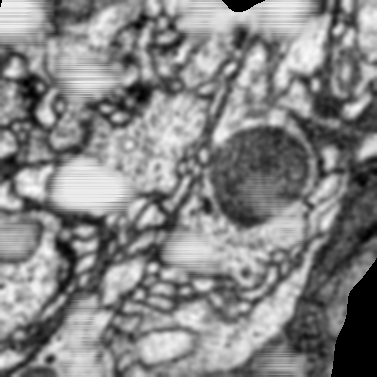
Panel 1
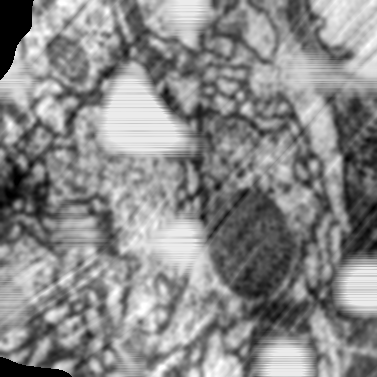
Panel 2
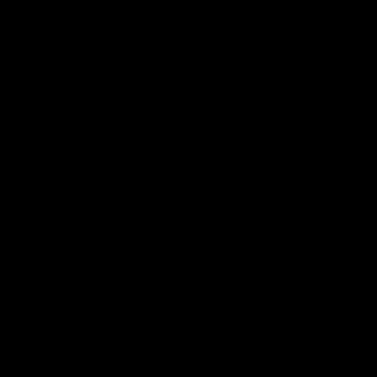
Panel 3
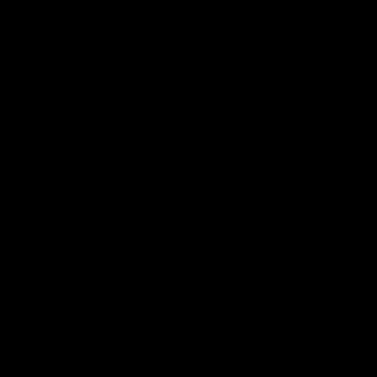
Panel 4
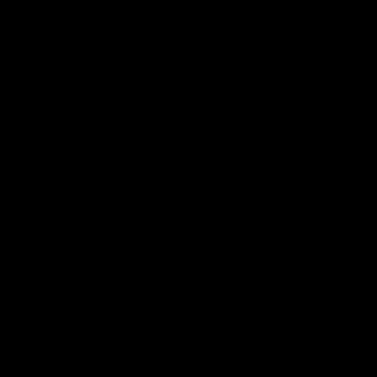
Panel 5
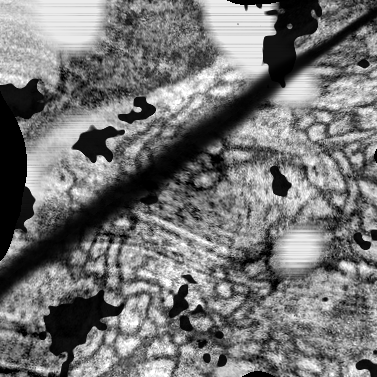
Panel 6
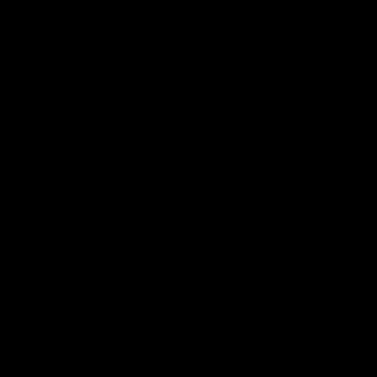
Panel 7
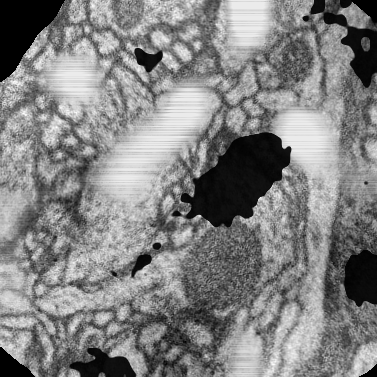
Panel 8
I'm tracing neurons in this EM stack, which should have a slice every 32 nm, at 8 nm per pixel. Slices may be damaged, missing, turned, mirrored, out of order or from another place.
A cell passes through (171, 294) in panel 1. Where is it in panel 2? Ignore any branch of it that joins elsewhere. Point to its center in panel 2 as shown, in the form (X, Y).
(228, 87)

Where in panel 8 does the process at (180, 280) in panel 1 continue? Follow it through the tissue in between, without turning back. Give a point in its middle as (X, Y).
(234, 120)

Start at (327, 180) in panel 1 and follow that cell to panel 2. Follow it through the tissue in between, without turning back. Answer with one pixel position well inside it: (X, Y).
(310, 263)

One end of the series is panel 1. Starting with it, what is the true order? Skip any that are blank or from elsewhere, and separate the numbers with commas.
1, 2, 6, 8

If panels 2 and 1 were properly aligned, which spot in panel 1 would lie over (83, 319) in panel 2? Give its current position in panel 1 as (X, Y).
(177, 11)

